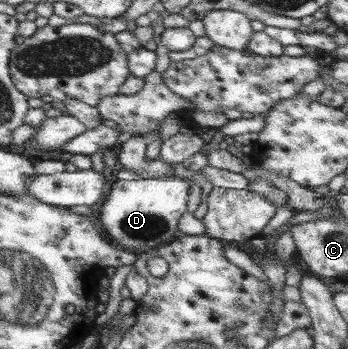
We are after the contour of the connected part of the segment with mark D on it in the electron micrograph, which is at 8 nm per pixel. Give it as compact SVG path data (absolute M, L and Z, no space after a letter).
M172 174L153 179L115 179L109 183L108 194L99 207L99 229L113 245L135 254L176 241L178 219L185 212L187 188L184 178Z

